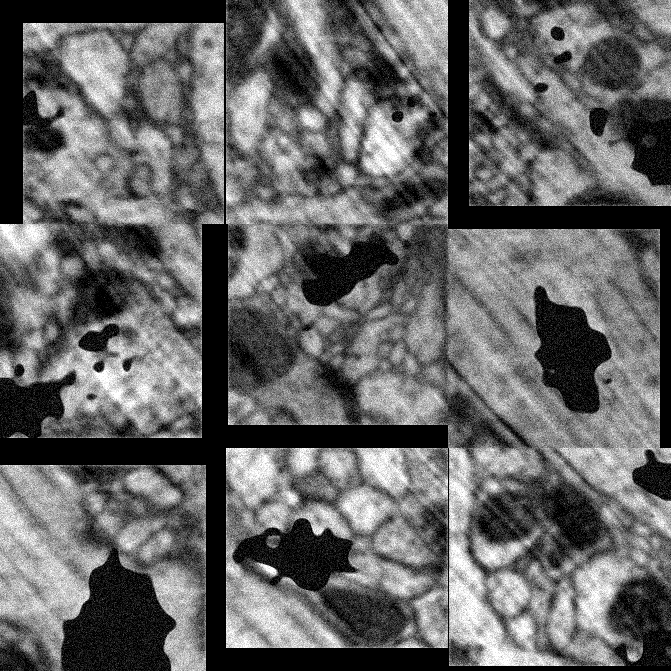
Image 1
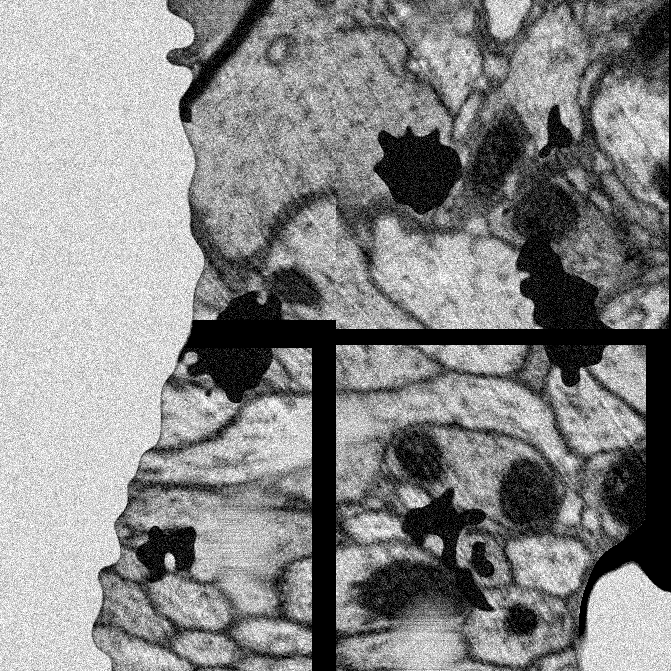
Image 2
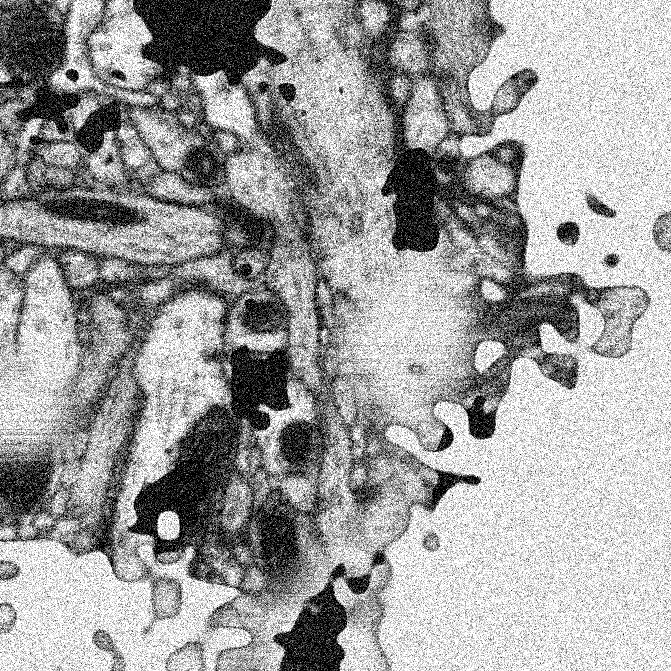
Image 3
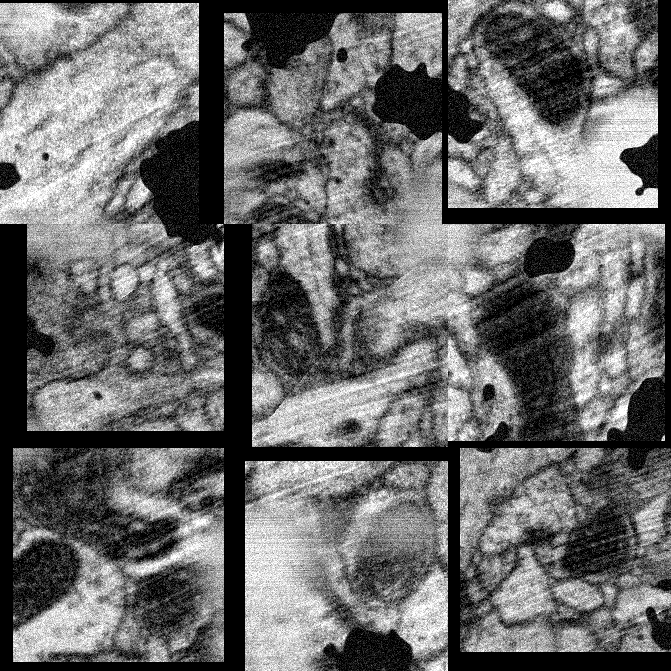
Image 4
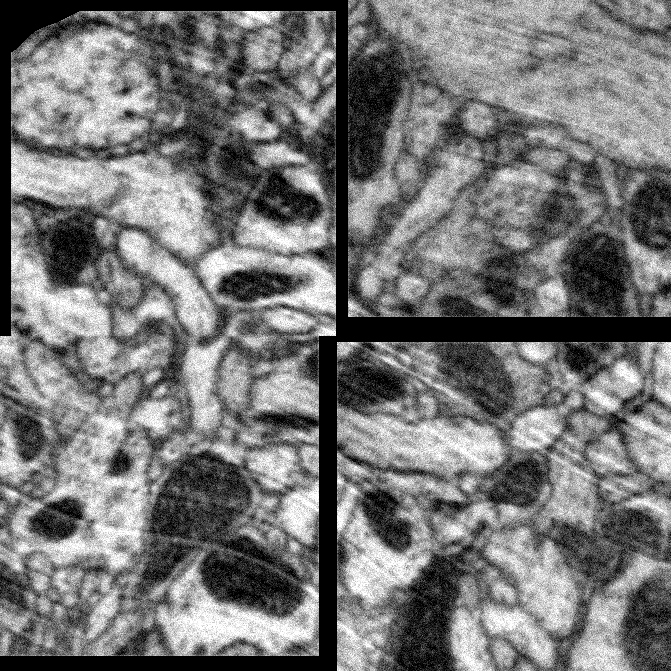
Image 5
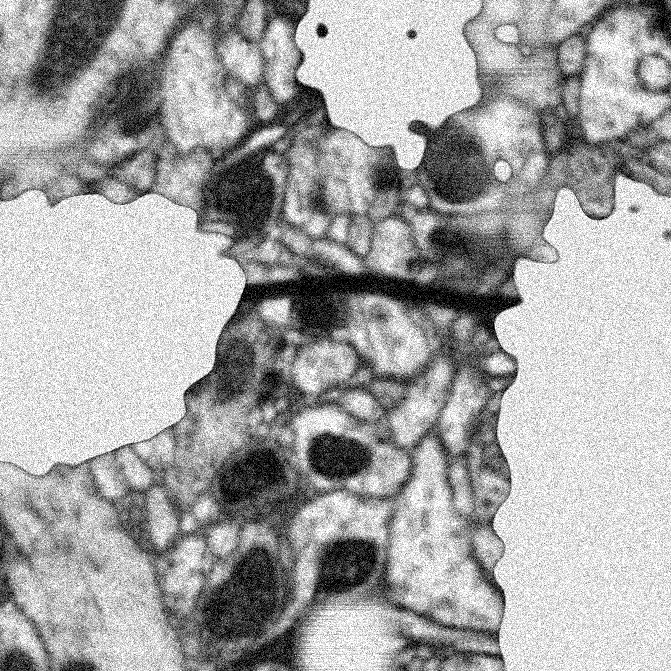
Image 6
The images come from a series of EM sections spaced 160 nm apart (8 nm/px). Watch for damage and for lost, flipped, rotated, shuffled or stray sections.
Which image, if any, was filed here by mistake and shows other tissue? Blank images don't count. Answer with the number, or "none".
2

